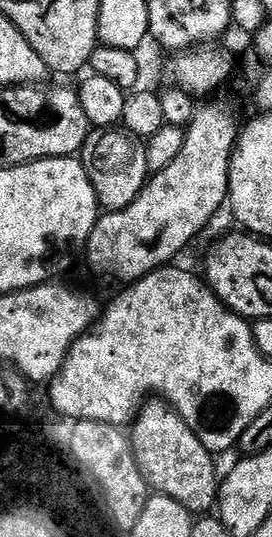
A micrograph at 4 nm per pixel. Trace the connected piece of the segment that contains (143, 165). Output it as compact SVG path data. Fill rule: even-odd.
M95 128L81 146L81 161L104 211L123 210L137 200L149 181L147 148L144 139L128 134L123 128Z

